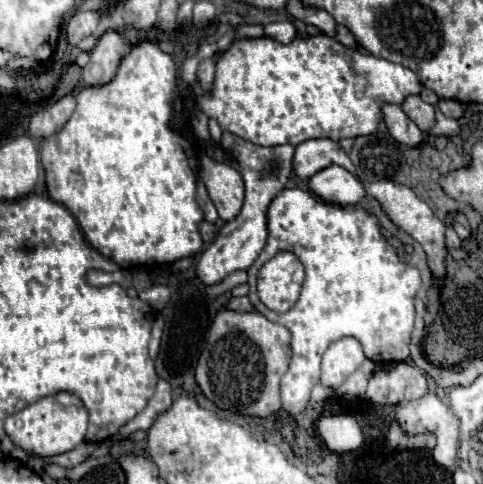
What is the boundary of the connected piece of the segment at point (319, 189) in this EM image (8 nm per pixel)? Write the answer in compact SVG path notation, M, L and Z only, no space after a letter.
M329 166L309 178L311 190L325 202L333 204L357 204L363 200L365 190L357 176L341 166Z

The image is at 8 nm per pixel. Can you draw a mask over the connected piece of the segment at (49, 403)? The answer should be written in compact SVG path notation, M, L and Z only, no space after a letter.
M57 392L25 406L21 412L11 414L5 420L5 432L13 440L13 444L23 450L31 450L33 454L39 456L55 456L69 452L77 444L81 444L85 440L87 424L89 414L83 402L71 392Z

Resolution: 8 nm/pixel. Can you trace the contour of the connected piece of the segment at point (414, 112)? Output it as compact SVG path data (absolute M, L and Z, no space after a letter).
M407 96L403 102L401 102L401 108L403 112L425 132L429 130L433 124L435 124L435 110L431 104L423 102L421 96Z

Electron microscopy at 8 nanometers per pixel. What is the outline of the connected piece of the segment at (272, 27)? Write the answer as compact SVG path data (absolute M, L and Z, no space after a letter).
M285 20L285 22L273 22L273 24L267 24L265 26L265 36L281 42L281 44L291 44L295 38L297 38L297 32L295 32L295 26Z

